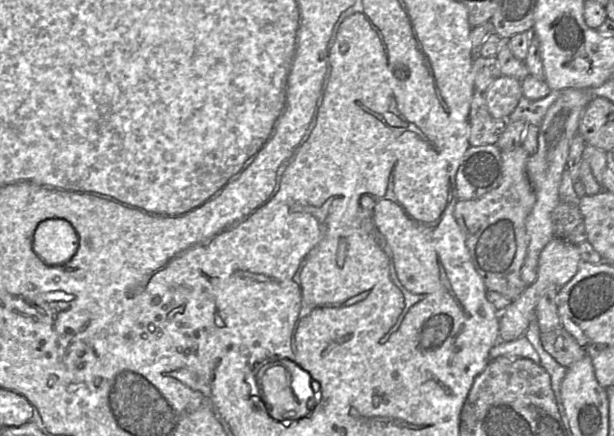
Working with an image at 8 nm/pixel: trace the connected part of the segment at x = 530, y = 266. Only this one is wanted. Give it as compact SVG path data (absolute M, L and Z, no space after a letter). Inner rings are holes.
M567 88L561 90L559 97L549 107L539 126L537 151L528 157L527 175L534 189L536 201L525 221L528 250L521 269L521 278L527 287L537 279L538 260L541 251L555 238L552 212L560 202L559 186L562 174L567 167L571 141L578 134L581 115L591 99L593 98L590 98L586 89Z

